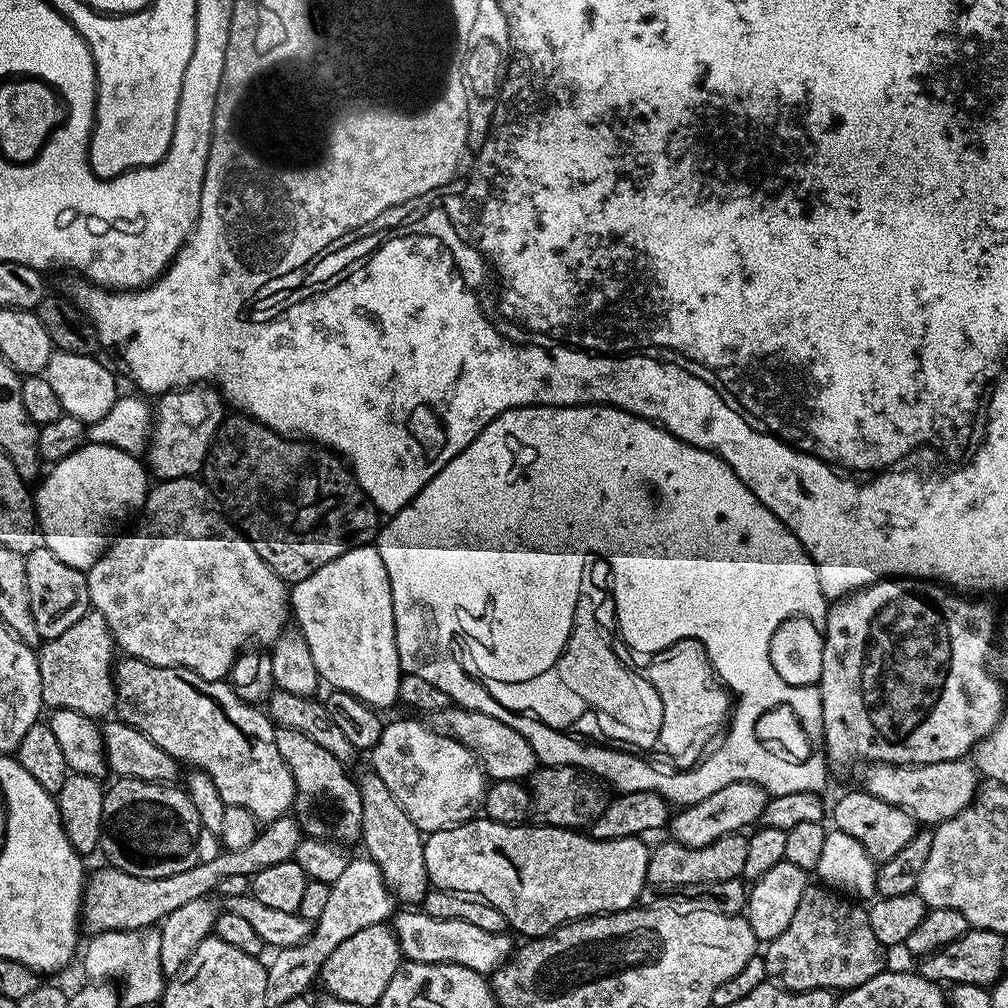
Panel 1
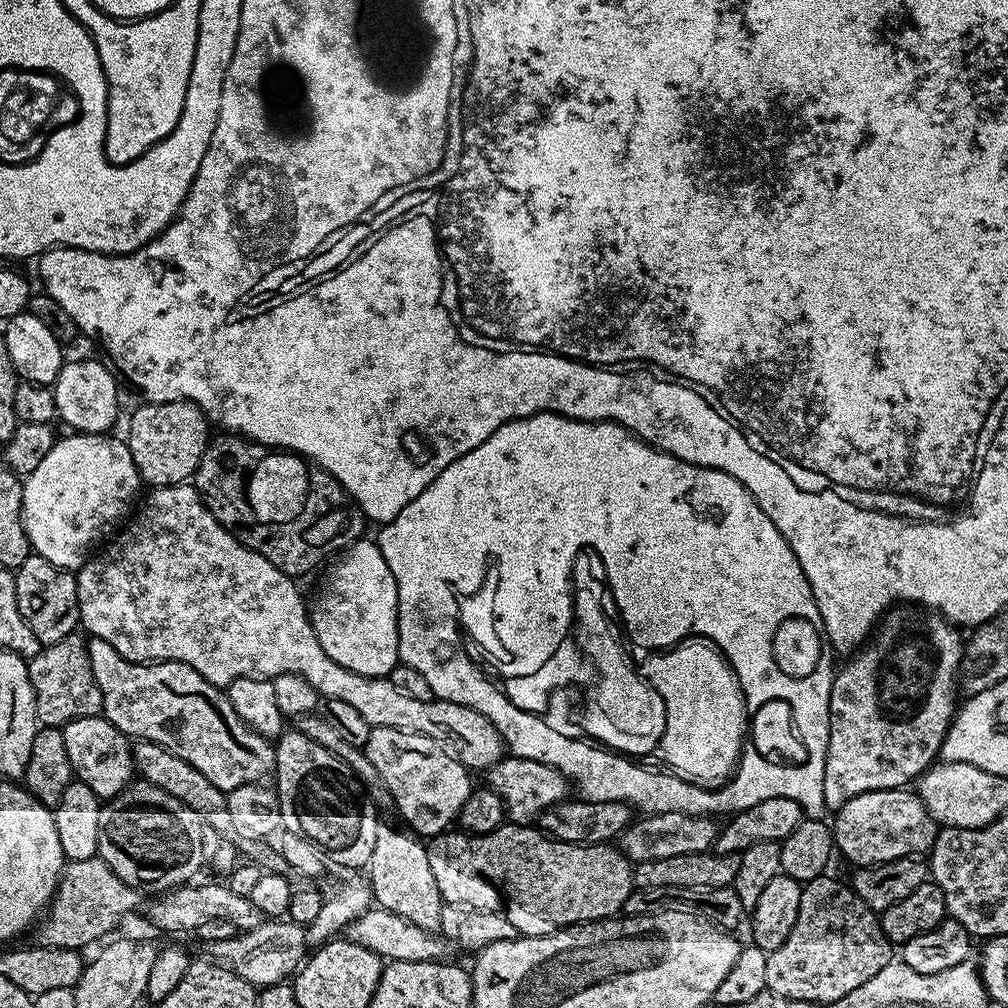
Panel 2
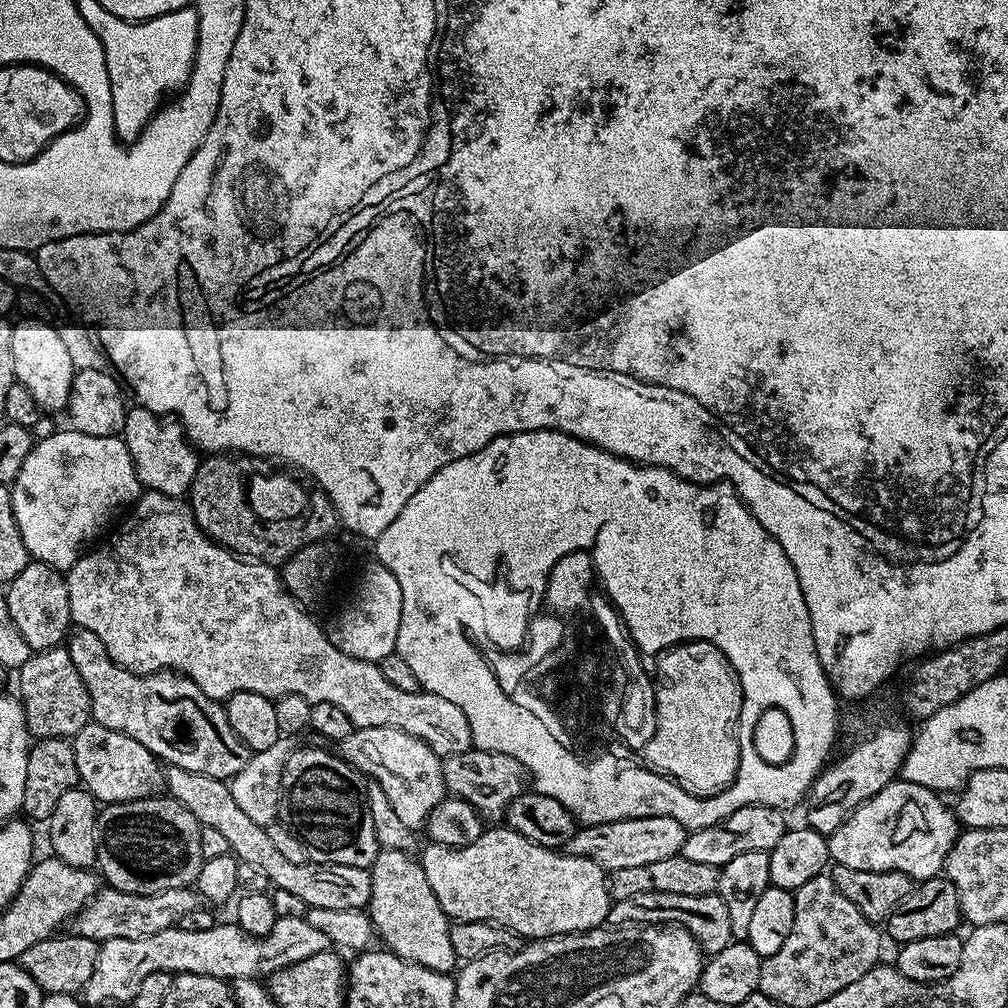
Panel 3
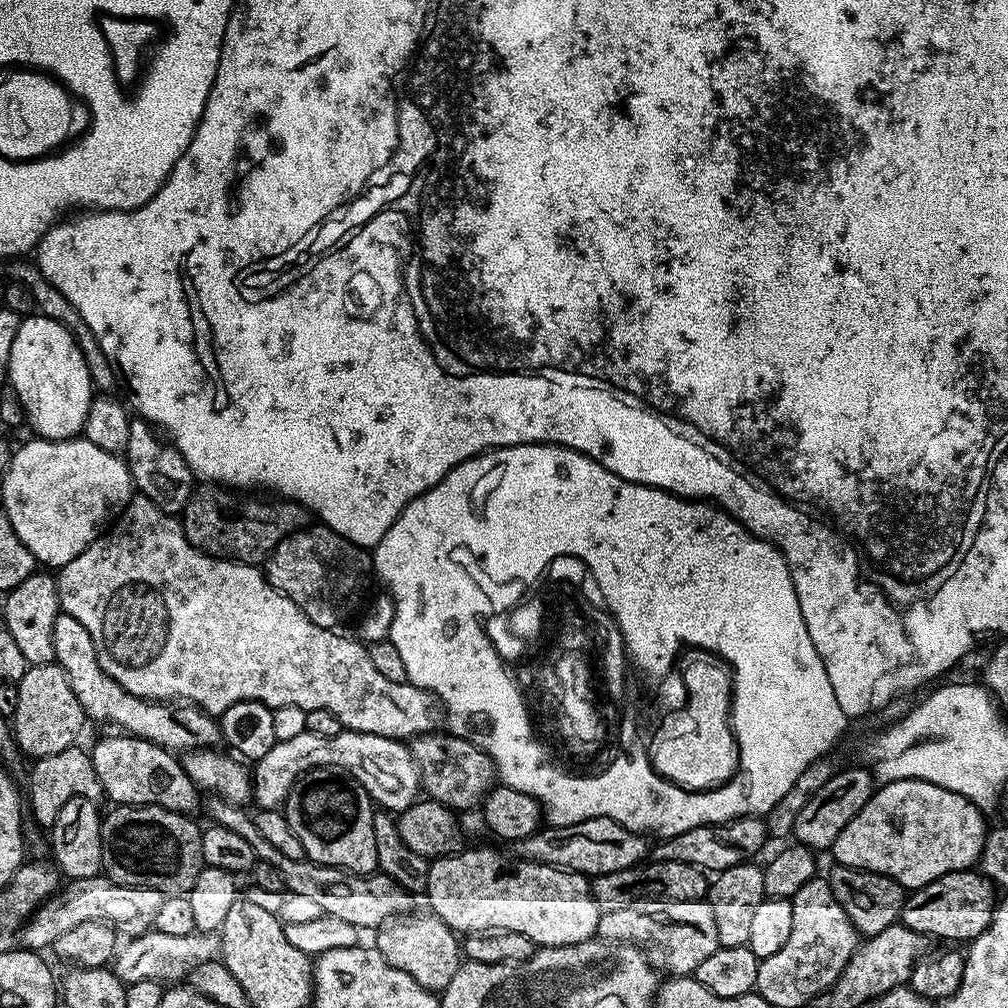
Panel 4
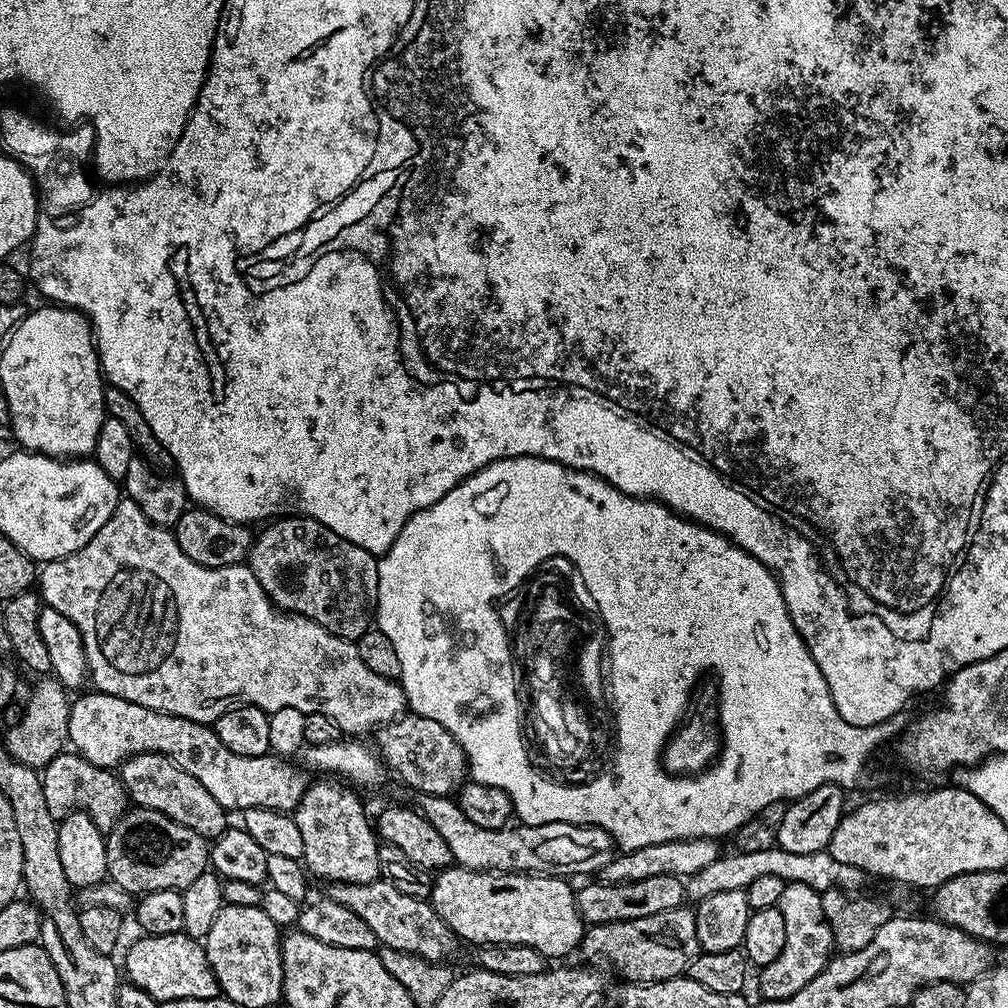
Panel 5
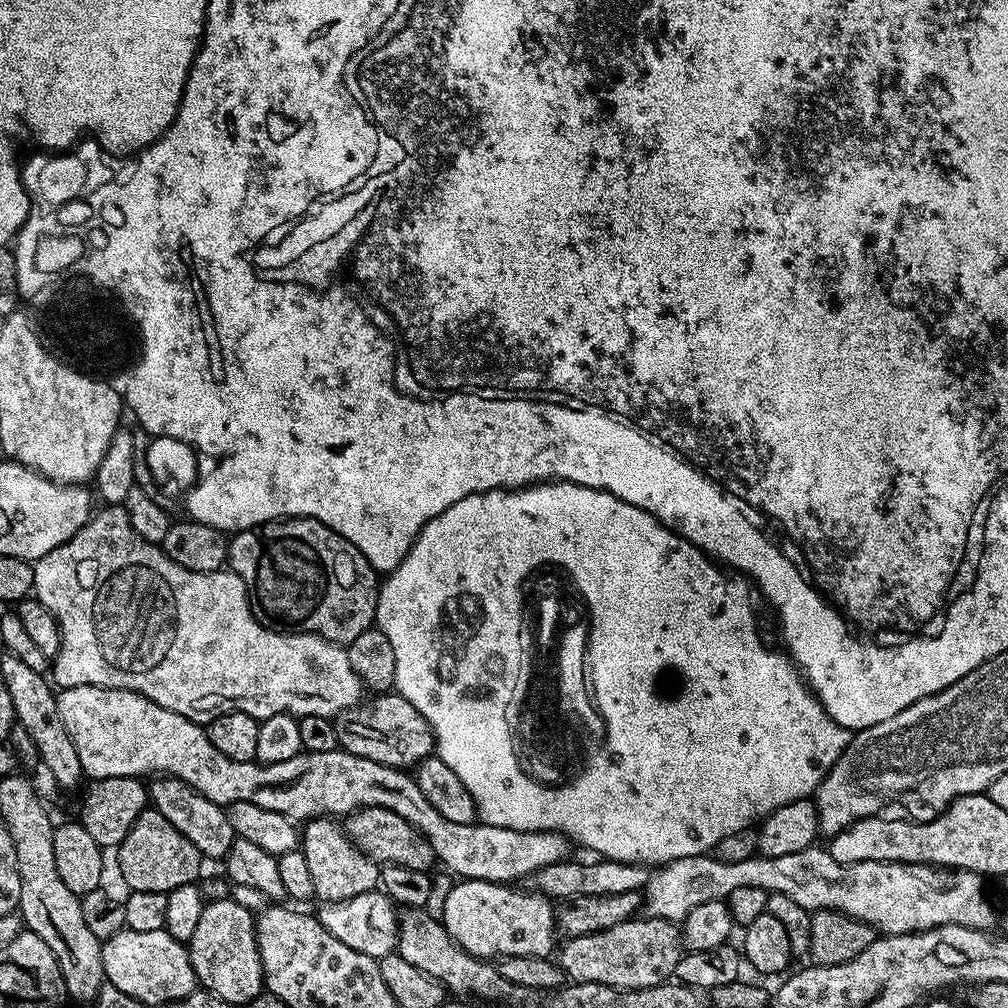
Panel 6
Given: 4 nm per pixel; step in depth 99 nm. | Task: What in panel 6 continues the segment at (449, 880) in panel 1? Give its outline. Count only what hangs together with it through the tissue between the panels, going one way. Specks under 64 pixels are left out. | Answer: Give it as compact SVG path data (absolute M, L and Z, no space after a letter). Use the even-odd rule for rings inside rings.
M461 879L444 896L444 929L457 946L480 960L492 962L506 956L551 957L558 944L553 901L539 892L519 892L516 888L485 880Z

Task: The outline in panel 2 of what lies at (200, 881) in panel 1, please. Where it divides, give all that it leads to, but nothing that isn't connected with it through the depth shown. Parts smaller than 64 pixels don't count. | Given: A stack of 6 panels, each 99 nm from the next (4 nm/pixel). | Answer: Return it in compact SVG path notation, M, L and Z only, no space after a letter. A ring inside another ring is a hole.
M99 855L65 863L56 893L52 895L52 902L35 929L35 943L41 948L84 950L87 944L100 939L103 941L112 934L107 932L114 931L119 926L120 919L130 915L139 906L140 899L141 893L122 882L122 878L118 878L118 874L114 874L114 870L110 870L110 866L106 866Z

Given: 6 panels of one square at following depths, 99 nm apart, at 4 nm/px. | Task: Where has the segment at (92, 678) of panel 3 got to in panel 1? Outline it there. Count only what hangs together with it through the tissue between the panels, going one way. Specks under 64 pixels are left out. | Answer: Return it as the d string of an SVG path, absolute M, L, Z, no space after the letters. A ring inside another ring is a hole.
M120 658L114 664L116 681L115 719L134 726L150 742L162 746L166 754L176 761L190 764L213 779L222 802L226 805L242 806L256 815L257 821L271 822L279 816L289 815L296 803L296 783L288 763L278 754L277 727L263 707L247 704L238 698L236 689L224 680L207 680L189 668L163 668L145 660Z

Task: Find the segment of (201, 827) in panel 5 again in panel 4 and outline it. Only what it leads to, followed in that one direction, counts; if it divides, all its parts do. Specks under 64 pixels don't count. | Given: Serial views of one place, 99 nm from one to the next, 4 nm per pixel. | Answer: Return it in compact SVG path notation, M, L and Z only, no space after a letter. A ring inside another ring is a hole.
M131 734L104 736L90 748L94 774L102 786L104 796L117 804L157 804L159 808L185 814L195 813L200 804L201 789L186 774L183 763L161 744L152 744Z

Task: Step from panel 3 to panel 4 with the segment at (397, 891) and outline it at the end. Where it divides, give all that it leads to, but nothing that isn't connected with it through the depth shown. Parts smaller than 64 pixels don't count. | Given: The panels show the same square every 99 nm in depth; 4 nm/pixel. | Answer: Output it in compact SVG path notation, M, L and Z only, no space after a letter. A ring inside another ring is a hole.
M431 910L397 915L375 929L375 948L380 951L382 958L390 962L398 970L403 970L426 990L437 994L450 986L454 974L458 974L462 963L462 944L457 933L452 931L442 918L438 918Z

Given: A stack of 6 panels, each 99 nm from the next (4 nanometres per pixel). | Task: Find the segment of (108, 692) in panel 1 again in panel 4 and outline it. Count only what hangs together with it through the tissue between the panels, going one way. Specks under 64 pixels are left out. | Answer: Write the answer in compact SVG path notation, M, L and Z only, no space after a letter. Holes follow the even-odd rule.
M60 664L29 666L16 689L18 710L14 710L10 717L10 727L25 757L39 758L58 754L79 741L76 739L86 725L84 707L80 705L78 698L74 698L74 690L70 690L70 682Z

